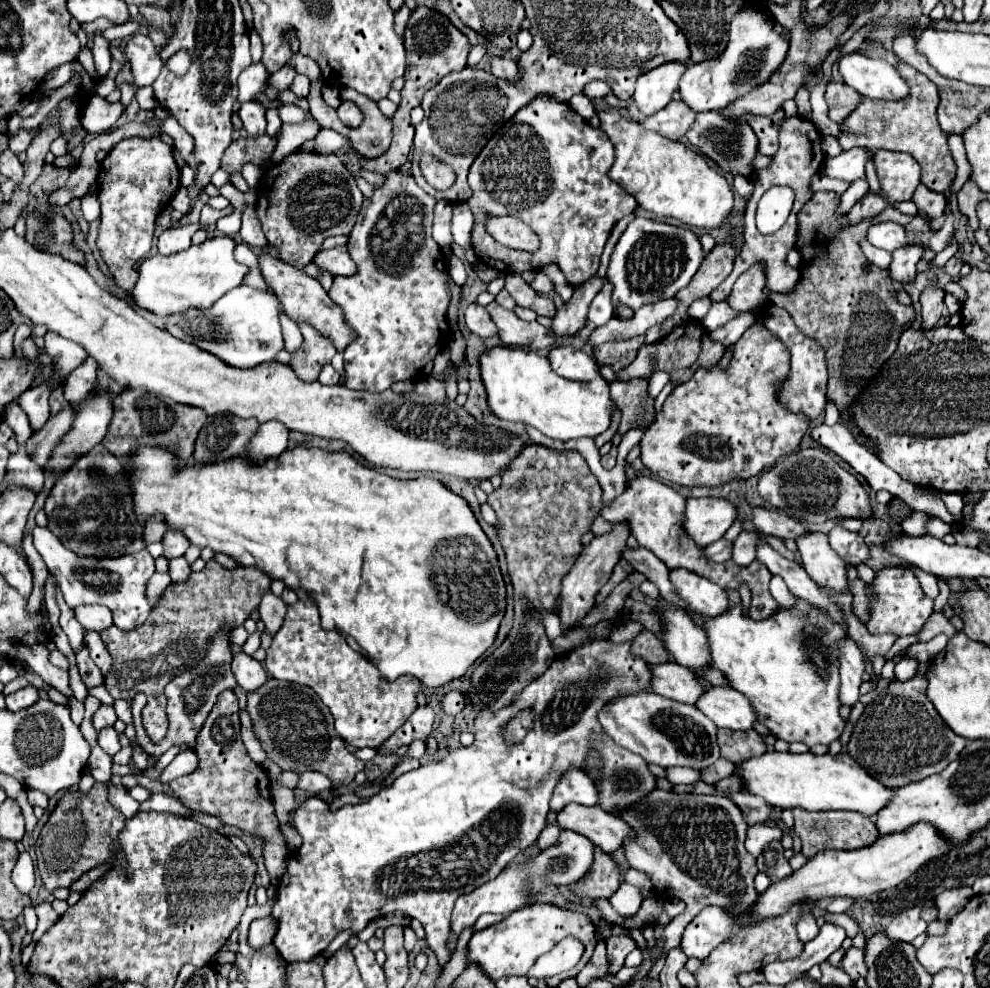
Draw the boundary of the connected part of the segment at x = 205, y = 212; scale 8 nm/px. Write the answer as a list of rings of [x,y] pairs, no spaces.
[[[204,207],[204,209],[202,209],[202,215],[200,215],[200,223],[202,223],[202,225],[212,225],[212,223],[216,223],[220,217],[230,215],[232,211],[234,211],[234,207],[226,207],[226,209],[222,209],[222,211],[212,209],[212,207]]]

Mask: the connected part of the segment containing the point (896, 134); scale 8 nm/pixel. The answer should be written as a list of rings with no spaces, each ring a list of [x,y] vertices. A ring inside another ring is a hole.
[[[902,65],[896,69],[910,87],[908,95],[898,101],[878,99],[878,105],[866,105],[866,103],[870,103],[870,99],[862,97],[860,105],[846,117],[846,123],[848,123],[848,129],[852,135],[850,137],[840,135],[838,141],[844,151],[848,151],[852,147],[866,147],[872,151],[886,149],[910,153],[922,167],[922,183],[936,193],[944,193],[956,177],[956,163],[948,149],[946,133],[938,127],[938,119],[936,119],[938,91],[936,91],[934,83],[928,77],[924,77],[922,73],[918,73],[914,67]]]

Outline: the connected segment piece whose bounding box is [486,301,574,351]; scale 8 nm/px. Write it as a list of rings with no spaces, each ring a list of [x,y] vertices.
[[[492,301],[486,307],[486,311],[498,329],[500,341],[506,347],[522,347],[526,351],[546,351],[556,345],[566,345],[574,339],[572,335],[558,337],[552,331],[552,327],[544,327],[538,321],[532,323],[522,321],[512,311],[500,307],[496,301]]]

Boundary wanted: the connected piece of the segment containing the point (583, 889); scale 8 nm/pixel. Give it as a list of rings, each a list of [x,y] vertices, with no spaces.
[[[596,849],[594,867],[592,867],[590,875],[586,875],[586,879],[580,879],[578,883],[570,885],[570,889],[580,897],[590,897],[590,899],[604,897],[604,899],[608,899],[618,889],[618,885],[620,885],[618,865],[614,863],[612,857],[608,857],[606,853]]]

